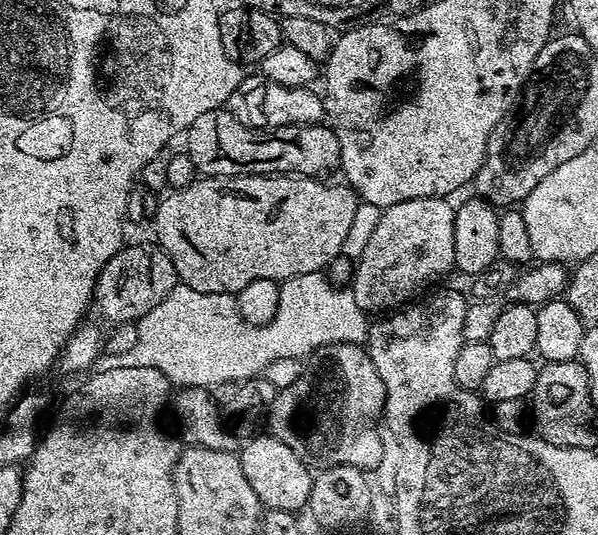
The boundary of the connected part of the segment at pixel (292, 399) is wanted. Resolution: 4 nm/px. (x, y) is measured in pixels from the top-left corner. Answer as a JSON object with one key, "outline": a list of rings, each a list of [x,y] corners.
{"outline":[[[361,344],[326,345],[323,349],[317,350],[305,373],[294,385],[278,390],[268,414],[268,433],[269,436],[280,439],[280,443],[292,447],[292,451],[296,451],[296,455],[311,467],[347,465],[371,471],[370,469],[381,463],[382,456],[386,453],[381,435],[370,433],[374,429],[374,424],[383,416],[385,407],[386,388],[369,352]]]}

